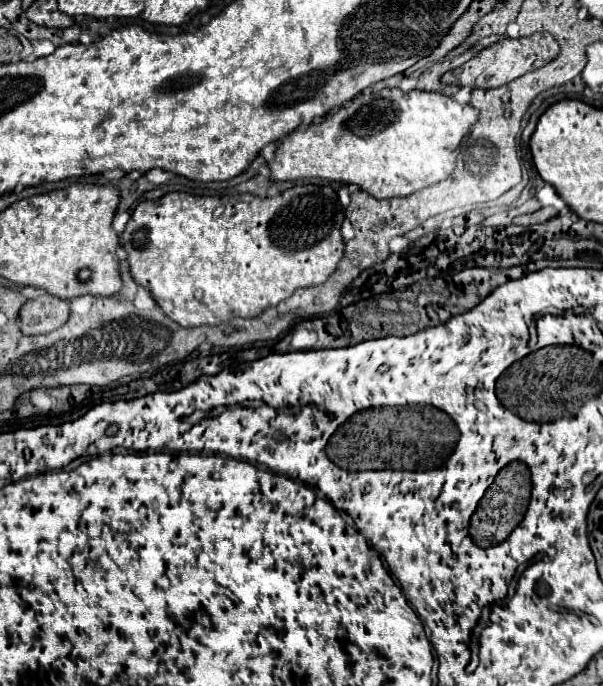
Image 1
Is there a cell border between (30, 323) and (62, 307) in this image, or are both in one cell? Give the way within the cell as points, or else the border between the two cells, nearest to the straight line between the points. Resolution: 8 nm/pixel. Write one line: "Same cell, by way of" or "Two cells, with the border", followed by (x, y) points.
Same cell, by way of (35, 319)

